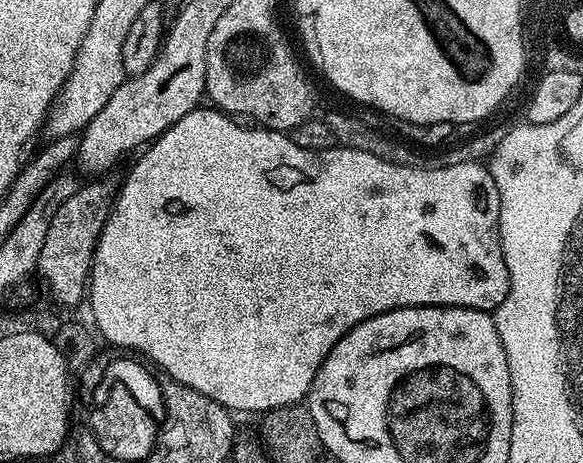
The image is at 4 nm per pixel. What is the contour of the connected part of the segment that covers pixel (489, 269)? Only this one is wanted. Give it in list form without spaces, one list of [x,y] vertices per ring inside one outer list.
[[[198,106],[191,114],[179,118],[179,122],[175,122],[175,126],[171,126],[167,131],[161,133],[136,157],[138,160],[134,162],[133,169],[126,174],[125,181],[120,181],[113,209],[107,218],[105,229],[93,255],[93,270],[89,274],[87,285],[87,305],[89,304],[90,310],[93,311],[93,320],[97,323],[98,328],[96,331],[102,341],[105,339],[107,343],[114,344],[117,348],[130,348],[133,351],[130,353],[140,354],[142,357],[150,356],[166,372],[165,376],[170,381],[177,381],[183,386],[191,386],[191,390],[199,390],[199,394],[207,394],[207,398],[219,402],[234,414],[240,414],[240,412],[264,414],[279,406],[302,403],[308,397],[311,386],[315,382],[315,374],[319,370],[319,366],[323,366],[323,362],[327,358],[327,354],[331,354],[335,342],[339,342],[339,338],[343,338],[343,334],[347,334],[352,328],[359,326],[359,322],[363,322],[367,318],[390,312],[396,308],[419,308],[422,306],[477,308],[481,312],[492,313],[507,298],[509,275],[507,274],[507,262],[503,258],[503,250],[501,249],[501,232],[497,229],[499,226],[499,190],[484,163],[470,162],[468,164],[443,166],[442,168],[410,168],[407,165],[392,164],[375,154],[367,154],[363,150],[351,150],[340,146],[318,152],[303,150],[303,146],[295,146],[293,139],[284,132],[274,132],[272,128],[260,126],[244,128],[241,125],[244,123],[238,122],[232,115],[213,106],[205,107]]]

